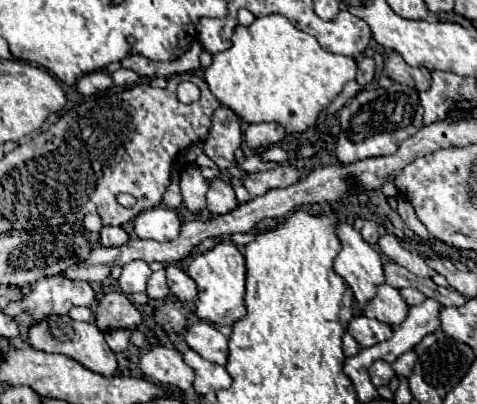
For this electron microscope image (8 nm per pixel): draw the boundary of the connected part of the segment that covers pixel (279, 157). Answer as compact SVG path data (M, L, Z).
M270 146L268 150L262 152L262 158L272 160L272 162L282 162L282 160L288 160L288 152L280 146Z

